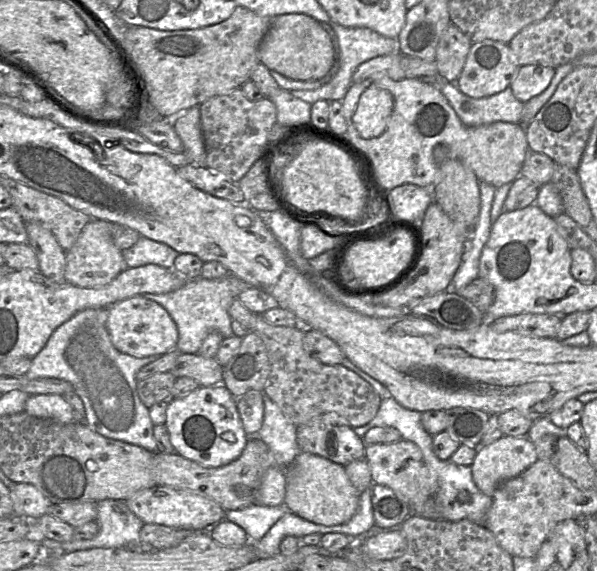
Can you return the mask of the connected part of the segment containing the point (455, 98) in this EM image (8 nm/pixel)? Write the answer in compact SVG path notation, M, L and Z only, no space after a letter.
M441 79L441 93L447 99L460 121L469 127L486 125L494 122L520 123L524 103L516 99L510 87L494 95L482 98L472 98L463 94L456 82Z

